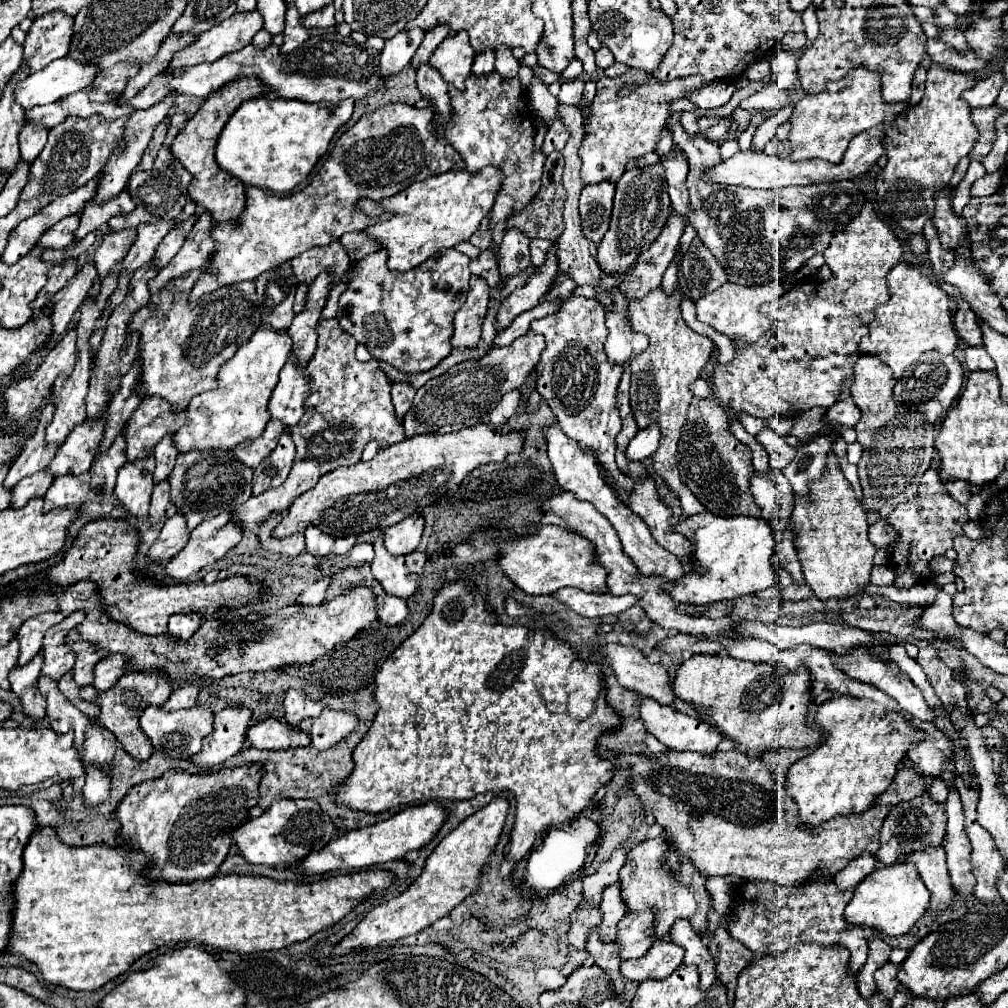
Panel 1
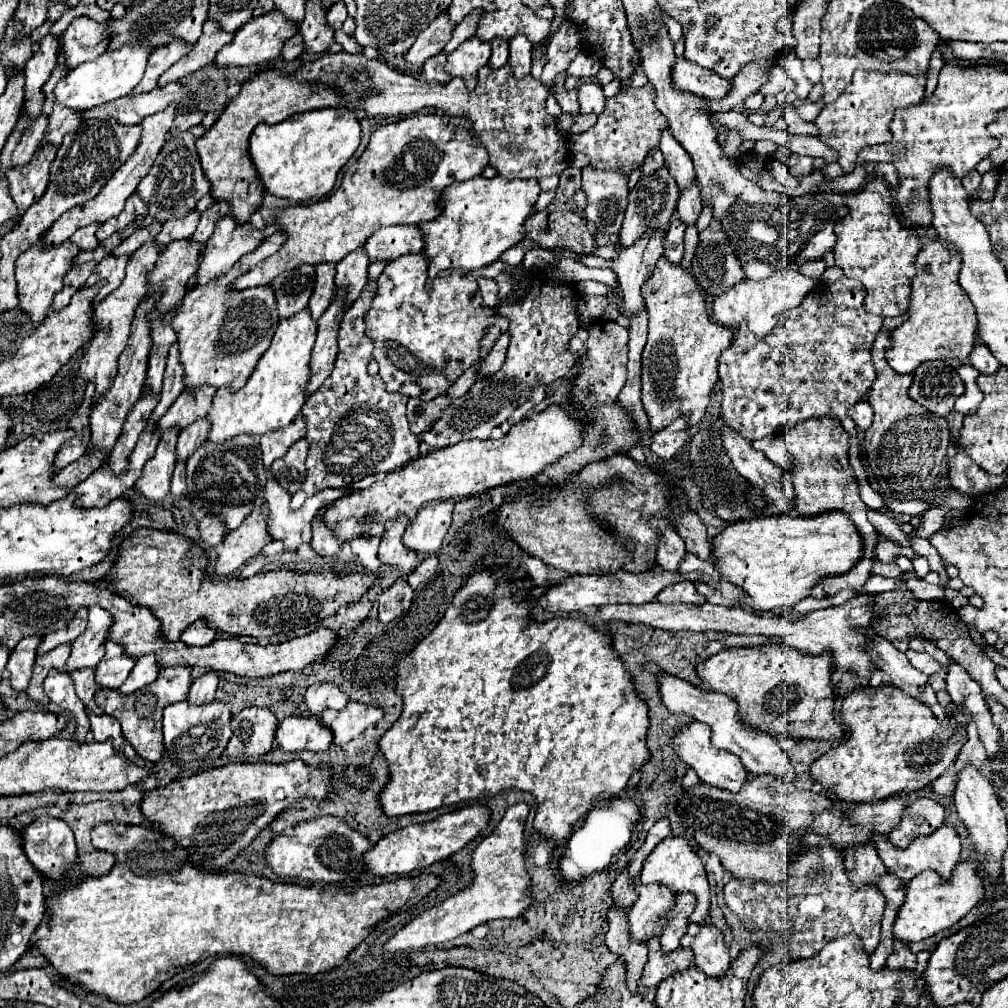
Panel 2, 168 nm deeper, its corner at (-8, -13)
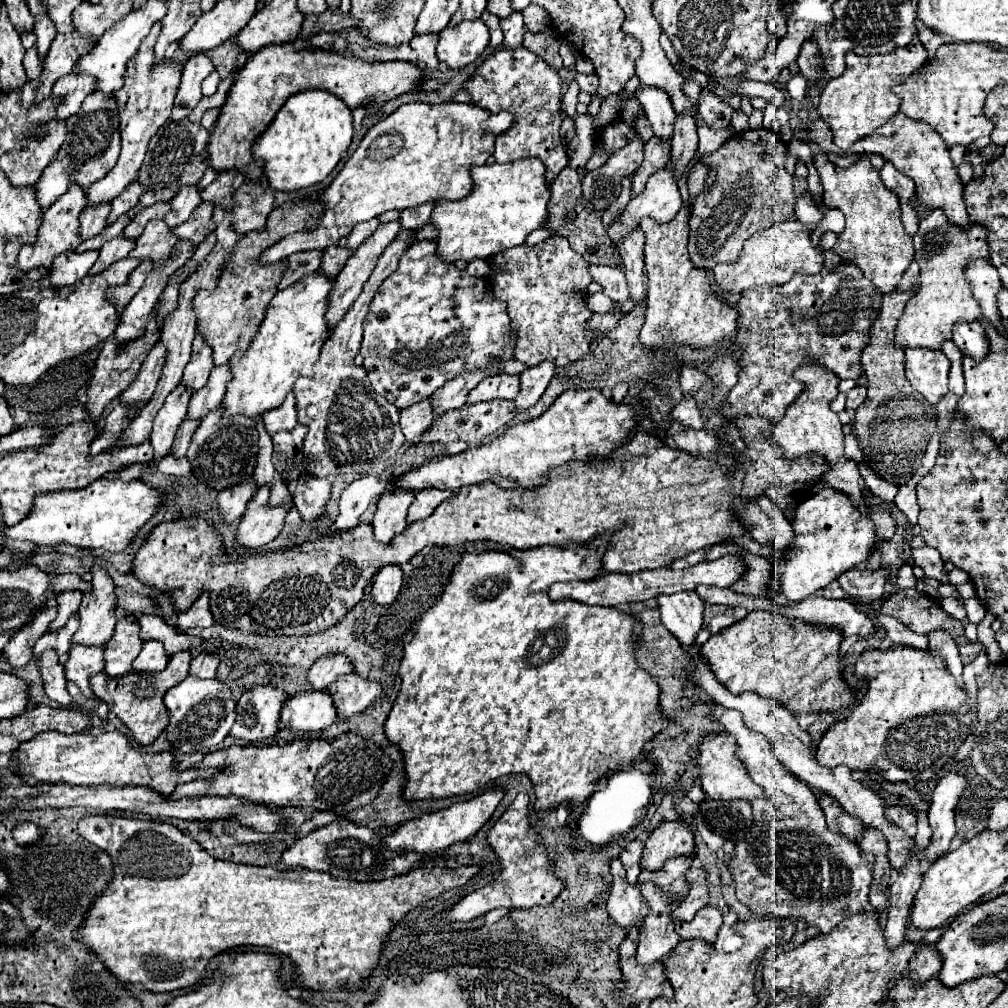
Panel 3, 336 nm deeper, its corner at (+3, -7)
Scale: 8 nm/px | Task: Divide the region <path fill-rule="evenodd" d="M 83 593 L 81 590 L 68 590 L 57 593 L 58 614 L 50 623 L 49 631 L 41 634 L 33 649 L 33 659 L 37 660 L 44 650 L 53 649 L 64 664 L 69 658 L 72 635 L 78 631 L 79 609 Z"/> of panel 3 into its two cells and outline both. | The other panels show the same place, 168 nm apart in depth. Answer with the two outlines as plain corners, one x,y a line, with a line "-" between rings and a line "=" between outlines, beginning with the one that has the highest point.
68,590
57,593
58,614
57,618
50,623
49,631
66,625
70,616
77,613
82,597
83,593
81,590
=
79,613
72,614
62,628
41,634
33,649
33,659
37,660
44,650
53,649
64,664
69,658
72,642
72,635
78,631
80,625

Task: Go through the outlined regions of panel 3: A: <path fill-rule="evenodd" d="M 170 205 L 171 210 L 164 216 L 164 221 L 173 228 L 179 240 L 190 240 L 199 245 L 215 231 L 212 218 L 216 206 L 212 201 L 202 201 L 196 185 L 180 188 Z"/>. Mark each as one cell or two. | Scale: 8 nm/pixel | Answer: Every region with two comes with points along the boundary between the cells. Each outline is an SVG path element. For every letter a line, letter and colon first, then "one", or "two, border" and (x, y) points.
A: two, border (202, 201), (184, 221), (173, 228)

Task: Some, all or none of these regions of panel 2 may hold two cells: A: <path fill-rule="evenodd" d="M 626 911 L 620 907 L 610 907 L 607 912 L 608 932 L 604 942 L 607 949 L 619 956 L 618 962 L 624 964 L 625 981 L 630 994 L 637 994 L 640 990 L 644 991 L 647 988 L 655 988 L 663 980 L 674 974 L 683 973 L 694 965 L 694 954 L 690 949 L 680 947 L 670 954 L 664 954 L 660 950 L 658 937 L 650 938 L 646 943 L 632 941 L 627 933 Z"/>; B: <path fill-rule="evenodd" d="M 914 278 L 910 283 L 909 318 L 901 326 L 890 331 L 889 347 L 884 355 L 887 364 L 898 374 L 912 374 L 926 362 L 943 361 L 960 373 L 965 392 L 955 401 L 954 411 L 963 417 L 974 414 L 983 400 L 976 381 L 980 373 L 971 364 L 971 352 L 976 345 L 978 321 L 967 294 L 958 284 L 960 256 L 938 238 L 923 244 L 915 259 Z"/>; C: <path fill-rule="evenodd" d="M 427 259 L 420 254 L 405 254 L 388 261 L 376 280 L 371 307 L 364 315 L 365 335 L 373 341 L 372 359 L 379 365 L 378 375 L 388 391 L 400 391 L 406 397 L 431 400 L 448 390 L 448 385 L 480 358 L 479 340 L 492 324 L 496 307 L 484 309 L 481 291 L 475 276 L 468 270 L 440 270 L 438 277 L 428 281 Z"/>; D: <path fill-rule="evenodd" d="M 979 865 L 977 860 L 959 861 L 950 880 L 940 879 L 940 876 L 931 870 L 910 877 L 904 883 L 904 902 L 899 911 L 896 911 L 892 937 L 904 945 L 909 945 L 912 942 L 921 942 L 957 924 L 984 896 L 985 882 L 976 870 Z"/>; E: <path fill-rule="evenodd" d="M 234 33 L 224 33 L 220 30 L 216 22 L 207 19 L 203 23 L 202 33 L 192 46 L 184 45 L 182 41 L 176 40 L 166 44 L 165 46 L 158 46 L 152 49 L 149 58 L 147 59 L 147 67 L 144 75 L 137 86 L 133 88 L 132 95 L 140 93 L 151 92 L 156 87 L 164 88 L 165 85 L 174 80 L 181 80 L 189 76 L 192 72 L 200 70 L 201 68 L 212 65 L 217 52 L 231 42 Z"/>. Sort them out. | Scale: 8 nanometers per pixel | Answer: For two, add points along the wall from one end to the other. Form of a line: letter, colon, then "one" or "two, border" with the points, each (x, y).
A: two, border (646, 943), (647, 958), (639, 978), (641, 989)
B: one
C: one
D: one
E: two, border (192, 46), (157, 79), (157, 86)

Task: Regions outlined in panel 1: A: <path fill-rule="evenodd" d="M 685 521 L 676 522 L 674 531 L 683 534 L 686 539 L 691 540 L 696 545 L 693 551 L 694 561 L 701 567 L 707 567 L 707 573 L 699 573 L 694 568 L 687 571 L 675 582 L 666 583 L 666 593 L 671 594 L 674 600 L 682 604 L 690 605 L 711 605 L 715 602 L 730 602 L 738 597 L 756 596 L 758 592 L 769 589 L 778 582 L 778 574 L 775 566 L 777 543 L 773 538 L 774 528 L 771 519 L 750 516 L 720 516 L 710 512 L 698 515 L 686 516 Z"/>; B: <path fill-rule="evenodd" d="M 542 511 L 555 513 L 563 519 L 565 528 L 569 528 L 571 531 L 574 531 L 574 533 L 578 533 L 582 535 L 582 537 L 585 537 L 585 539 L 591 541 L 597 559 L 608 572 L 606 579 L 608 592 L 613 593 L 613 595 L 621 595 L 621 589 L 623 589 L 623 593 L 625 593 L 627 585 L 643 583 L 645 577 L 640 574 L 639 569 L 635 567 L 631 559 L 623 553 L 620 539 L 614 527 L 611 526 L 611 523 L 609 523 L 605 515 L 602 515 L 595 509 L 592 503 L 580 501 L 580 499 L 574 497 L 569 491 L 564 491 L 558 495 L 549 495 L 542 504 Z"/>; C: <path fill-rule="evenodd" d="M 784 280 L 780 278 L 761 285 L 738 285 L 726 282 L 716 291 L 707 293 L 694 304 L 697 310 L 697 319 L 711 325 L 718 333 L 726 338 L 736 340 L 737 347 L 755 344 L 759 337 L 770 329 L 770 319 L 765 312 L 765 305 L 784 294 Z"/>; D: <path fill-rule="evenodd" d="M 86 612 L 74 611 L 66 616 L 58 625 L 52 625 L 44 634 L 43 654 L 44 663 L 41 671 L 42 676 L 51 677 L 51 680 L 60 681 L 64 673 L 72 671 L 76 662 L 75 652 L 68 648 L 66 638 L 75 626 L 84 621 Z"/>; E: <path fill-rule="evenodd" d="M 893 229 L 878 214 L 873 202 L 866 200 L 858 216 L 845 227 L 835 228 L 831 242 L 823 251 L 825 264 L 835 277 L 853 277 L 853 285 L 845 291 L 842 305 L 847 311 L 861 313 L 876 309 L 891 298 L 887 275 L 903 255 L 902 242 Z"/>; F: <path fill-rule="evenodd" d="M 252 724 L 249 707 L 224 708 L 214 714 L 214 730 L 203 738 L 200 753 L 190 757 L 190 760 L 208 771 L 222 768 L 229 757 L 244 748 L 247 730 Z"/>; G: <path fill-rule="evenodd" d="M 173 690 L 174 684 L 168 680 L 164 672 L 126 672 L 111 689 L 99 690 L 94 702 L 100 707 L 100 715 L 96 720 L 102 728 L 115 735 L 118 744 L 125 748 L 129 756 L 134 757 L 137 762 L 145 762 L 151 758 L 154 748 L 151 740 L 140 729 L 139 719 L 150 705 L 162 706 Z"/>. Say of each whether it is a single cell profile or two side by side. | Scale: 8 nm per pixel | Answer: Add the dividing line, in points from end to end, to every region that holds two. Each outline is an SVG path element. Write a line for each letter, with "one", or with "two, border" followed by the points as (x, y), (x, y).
A: one
B: one
C: one
D: one
E: one
F: one
G: one

